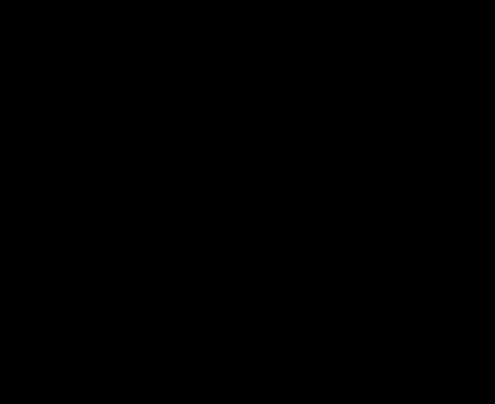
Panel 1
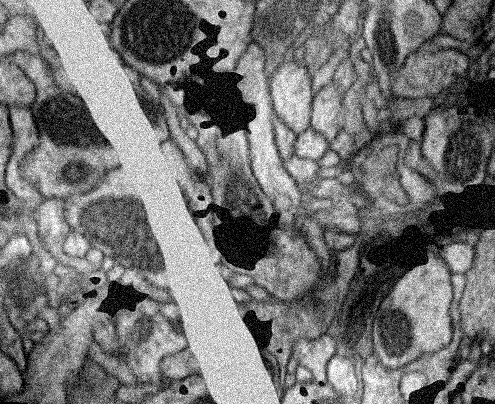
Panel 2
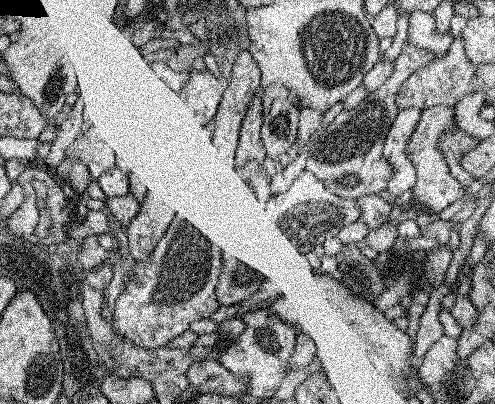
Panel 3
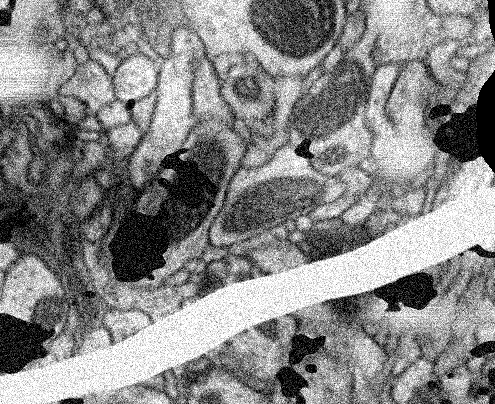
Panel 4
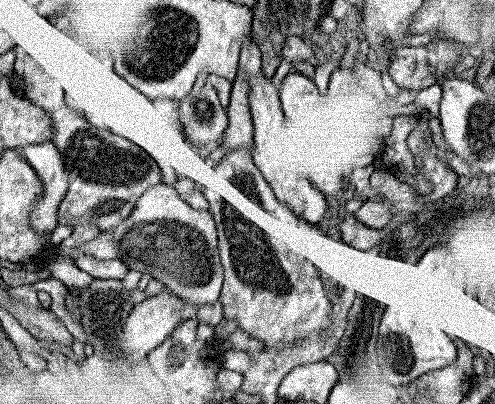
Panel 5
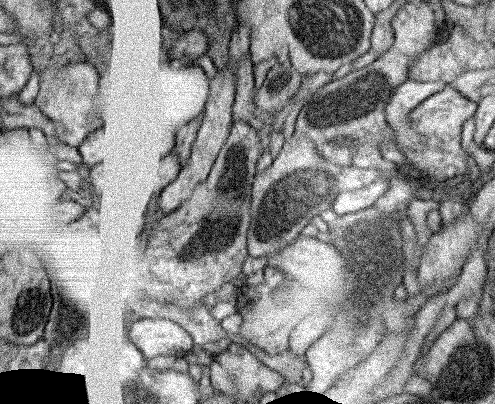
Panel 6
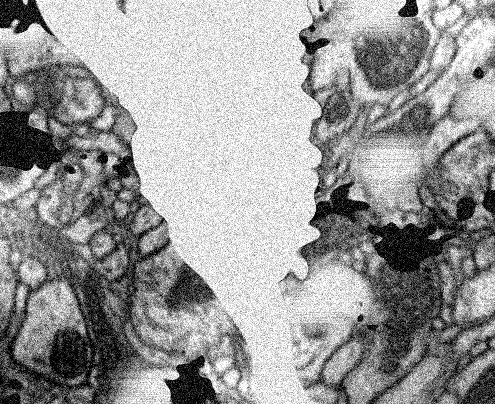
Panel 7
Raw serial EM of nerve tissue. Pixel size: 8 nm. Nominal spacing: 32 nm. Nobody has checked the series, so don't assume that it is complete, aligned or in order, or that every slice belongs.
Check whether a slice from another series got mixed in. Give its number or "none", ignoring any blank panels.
none

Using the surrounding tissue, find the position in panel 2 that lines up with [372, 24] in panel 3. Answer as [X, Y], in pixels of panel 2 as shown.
[117, 8]

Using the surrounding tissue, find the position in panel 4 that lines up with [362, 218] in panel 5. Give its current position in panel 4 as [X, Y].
[94, 199]

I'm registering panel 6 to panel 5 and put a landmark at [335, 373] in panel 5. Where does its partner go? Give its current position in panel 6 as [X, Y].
[131, 330]

